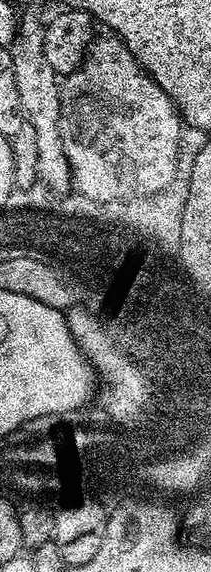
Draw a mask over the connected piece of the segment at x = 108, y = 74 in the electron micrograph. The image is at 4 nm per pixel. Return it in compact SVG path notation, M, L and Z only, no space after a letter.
M112 34L93 39L88 55L80 66L63 77L60 89L60 137L66 150L68 165L72 167L72 188L93 197L109 197L112 192L125 188L121 167L125 164L134 170L138 185L136 191L165 192L177 183L177 160L180 156L182 117L176 105L141 68L122 41Z

